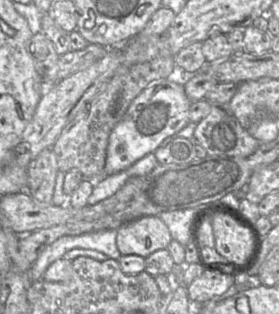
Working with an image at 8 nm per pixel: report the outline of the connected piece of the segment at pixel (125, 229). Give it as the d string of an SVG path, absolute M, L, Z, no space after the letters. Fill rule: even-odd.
M143 216L117 229L116 244L122 256L147 258L158 250L167 249L172 240L167 225L159 216Z

